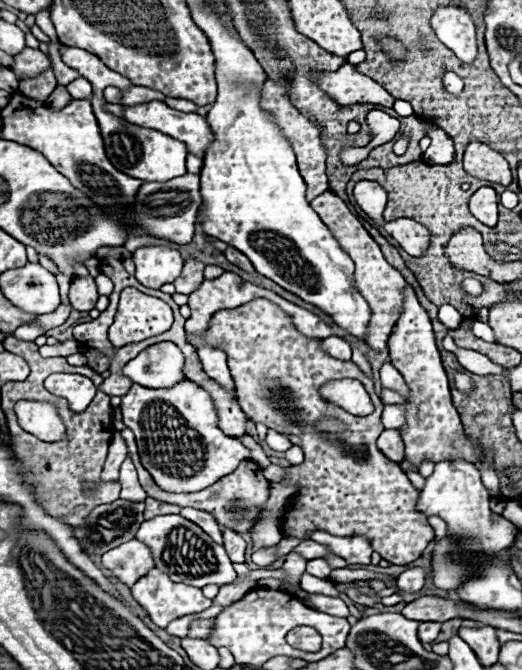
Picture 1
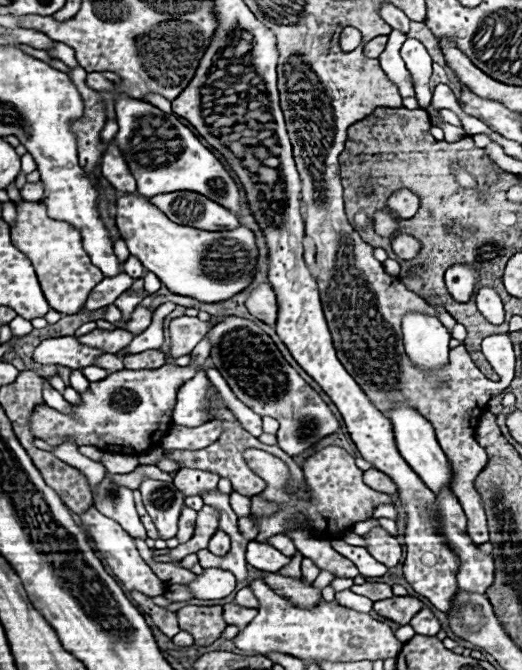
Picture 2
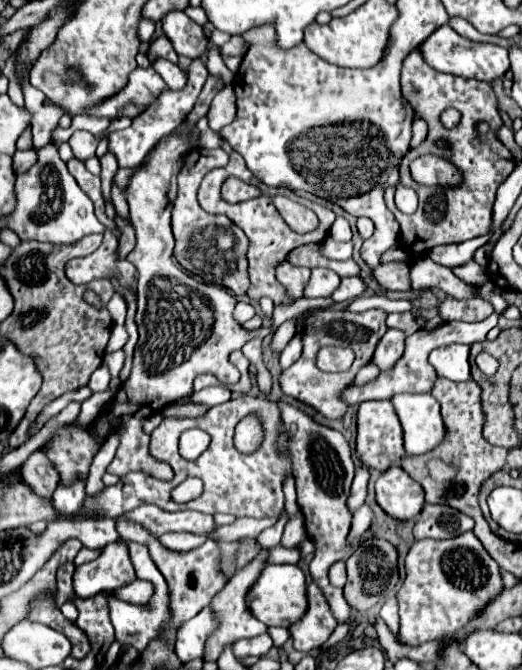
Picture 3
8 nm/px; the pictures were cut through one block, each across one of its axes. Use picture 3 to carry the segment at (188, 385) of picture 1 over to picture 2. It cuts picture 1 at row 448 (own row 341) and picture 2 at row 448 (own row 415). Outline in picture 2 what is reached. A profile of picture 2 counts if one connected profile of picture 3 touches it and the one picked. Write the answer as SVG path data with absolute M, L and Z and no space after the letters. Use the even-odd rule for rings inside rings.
M206 334L192 350L190 366L164 364L156 370L120 370L108 374L100 382L90 382L90 388L82 394L82 404L72 406L74 416L62 414L48 406L38 406L34 412L34 420L30 420L32 432L36 438L42 438L52 446L60 446L66 438L74 438L80 446L90 444L104 452L124 450L124 454L128 456L140 456L142 452L160 446L160 440L168 434L178 388L194 378L198 366L204 364L204 360L208 358L210 348L210 338Z

